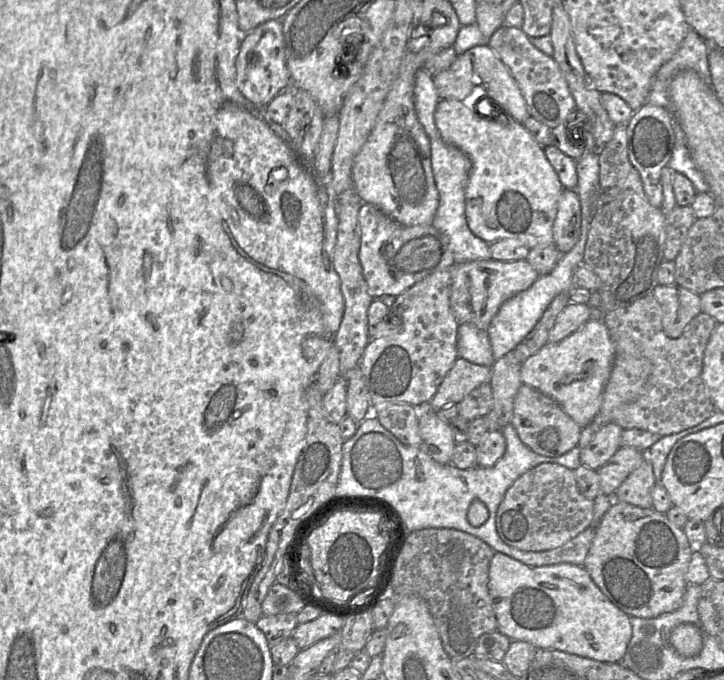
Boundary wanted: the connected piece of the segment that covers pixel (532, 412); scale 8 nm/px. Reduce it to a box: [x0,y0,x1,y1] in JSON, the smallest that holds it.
[511,384,583,457]

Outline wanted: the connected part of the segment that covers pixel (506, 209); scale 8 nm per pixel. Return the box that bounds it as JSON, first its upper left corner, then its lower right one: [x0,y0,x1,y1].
[434,100,564,249]

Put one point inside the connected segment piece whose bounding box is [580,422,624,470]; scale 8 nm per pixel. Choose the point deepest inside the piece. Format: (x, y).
(607, 440)

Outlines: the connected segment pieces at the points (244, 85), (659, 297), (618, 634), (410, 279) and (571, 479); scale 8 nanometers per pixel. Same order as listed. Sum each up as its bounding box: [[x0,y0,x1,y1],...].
[[236,19,290,108],[652,285,701,338],[488,552,632,663],[359,203,455,299],[496,463,594,551]]

